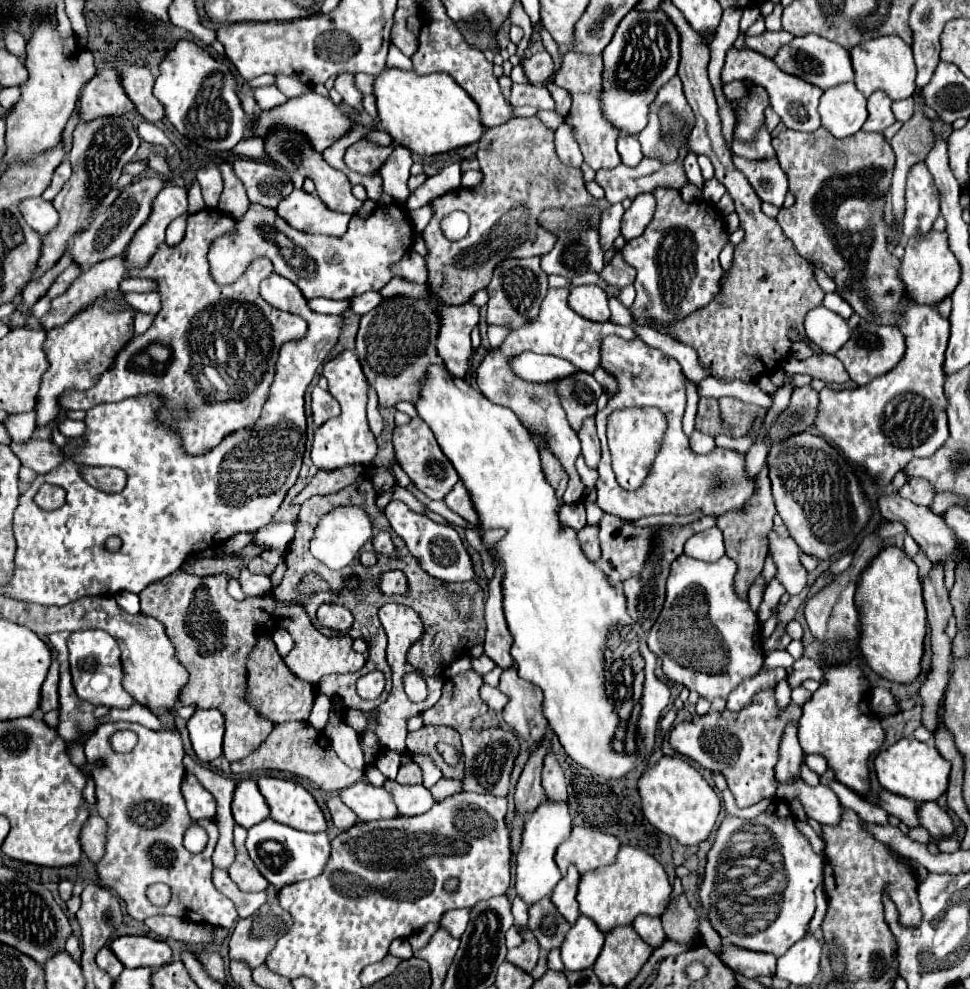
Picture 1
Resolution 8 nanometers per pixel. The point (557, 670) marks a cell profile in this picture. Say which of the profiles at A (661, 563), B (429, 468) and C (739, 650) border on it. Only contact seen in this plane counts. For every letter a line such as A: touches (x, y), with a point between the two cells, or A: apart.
A: touches (626, 605)
B: touches (439, 445)
C: touches (651, 650)

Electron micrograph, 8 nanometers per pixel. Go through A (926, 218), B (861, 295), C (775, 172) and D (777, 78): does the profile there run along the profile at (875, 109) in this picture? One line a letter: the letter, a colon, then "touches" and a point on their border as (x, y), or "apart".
A: apart
B: touches (871, 131)
C: apart
D: apart

